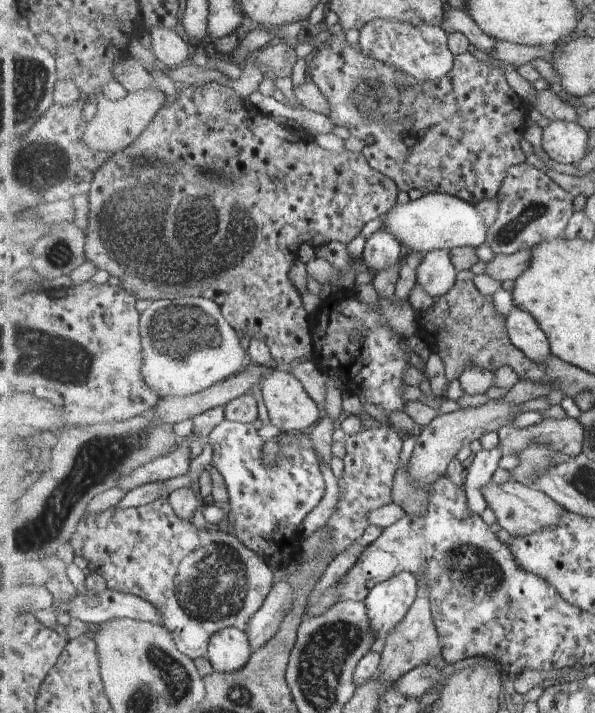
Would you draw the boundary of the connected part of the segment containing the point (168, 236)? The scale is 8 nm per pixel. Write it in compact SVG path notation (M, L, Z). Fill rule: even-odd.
M213 81L206 85L185 87L178 90L177 93L178 97L173 102L166 101L165 97L165 106L155 114L153 122L139 135L139 138L135 138L133 144L113 152L111 157L104 160L99 167L101 170L97 174L91 195L87 259L93 261L100 269L109 269L111 275L122 281L123 287L134 293L137 298L146 298L149 302L159 300L159 296L207 296L207 298L215 300L221 306L223 316L226 316L231 326L238 332L238 338L246 334L250 339L264 340L271 349L274 364L279 367L287 368L290 364L295 365L313 360L315 348L310 324L311 315L307 313L307 310L302 309L301 294L291 282L290 277L290 270L294 266L295 258L297 258L303 244L325 245L329 242L351 244L355 238L359 238L359 233L363 232L366 224L384 216L384 214L371 214L369 212L371 208L383 210L383 208L389 208L395 204L398 184L385 172L381 172L371 165L362 151L346 150L337 153L323 149L321 146L317 146L315 141L305 139L299 130L285 124L277 124L271 115L263 113L252 103L237 105L235 108L234 99L238 99L240 94L231 90L227 84Z

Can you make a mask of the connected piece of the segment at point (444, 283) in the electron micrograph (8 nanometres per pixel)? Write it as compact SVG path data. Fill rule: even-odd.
M434 250L424 255L417 268L416 284L419 284L429 296L441 298L455 286L458 273L449 251Z

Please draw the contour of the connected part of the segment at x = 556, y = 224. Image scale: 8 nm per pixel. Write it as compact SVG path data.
M527 160L523 164L511 167L504 180L497 194L499 216L487 230L485 240L485 244L489 245L496 255L512 255L543 240L553 240L565 232L569 226L568 220L575 214L575 196L549 178L546 170L533 166Z

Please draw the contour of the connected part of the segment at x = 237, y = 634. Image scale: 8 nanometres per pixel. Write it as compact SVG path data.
M225 628L211 640L208 659L220 673L241 672L255 654L248 633L238 628Z

